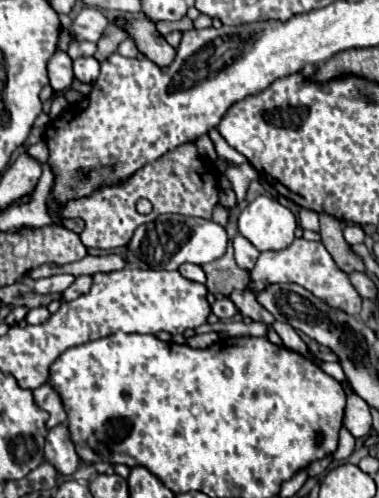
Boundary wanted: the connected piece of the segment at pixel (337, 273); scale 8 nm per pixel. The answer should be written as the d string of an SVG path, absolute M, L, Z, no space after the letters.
M296 238L288 248L278 252L262 252L254 270L250 272L248 288L252 292L266 290L268 284L298 284L304 286L308 292L312 292L318 300L326 302L332 308L338 308L350 316L360 314L362 298L356 294L356 288L350 284L350 278L346 272L342 272L322 242L308 242L304 238Z

